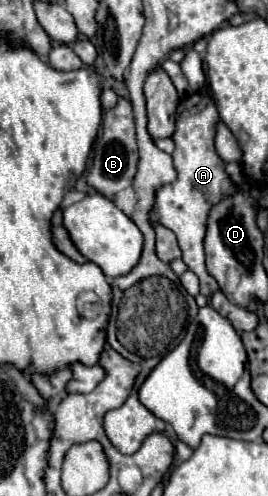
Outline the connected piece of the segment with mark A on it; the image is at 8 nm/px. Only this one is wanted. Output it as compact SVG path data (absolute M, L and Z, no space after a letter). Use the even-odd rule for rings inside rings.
M194 95L194 97L186 99L186 103L194 103L194 105L184 107L176 115L178 133L174 133L174 137L172 137L176 143L172 159L174 159L174 167L178 171L178 179L170 185L164 185L156 193L156 207L152 209L150 219L152 219L152 223L162 223L176 233L178 245L182 249L182 261L186 263L186 267L192 273L198 275L200 293L210 297L220 287L218 287L216 279L210 277L210 273L206 271L206 265L204 265L204 243L202 241L204 241L204 233L206 233L206 219L208 219L210 207L216 205L222 199L222 195L236 189L236 185L230 181L230 177L226 177L224 161L218 157L218 153L214 149L214 133L216 133L216 123L220 119L214 101L210 97Z

